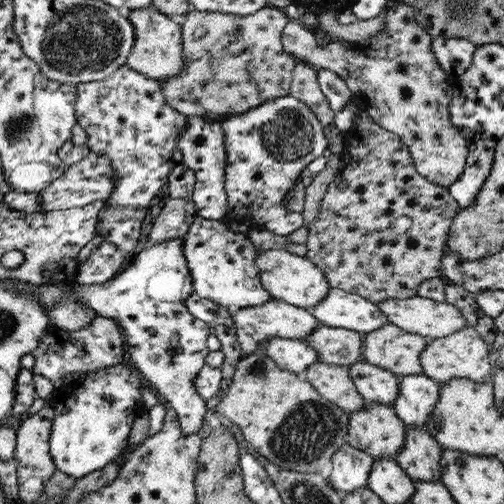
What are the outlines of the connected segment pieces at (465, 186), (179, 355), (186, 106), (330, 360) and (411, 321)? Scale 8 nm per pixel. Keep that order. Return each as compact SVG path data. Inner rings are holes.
M495 139L469 141L469 155L465 164L465 172L456 183L448 188L461 208L468 208L476 202L478 190L490 176L496 146Z
M183 237L143 249L122 273L102 284L31 284L16 278L2 281L19 292L37 292L46 314L54 303L75 294L84 305L94 309L98 317L115 320L125 333L130 362L142 372L148 386L160 394L160 400L168 408L177 412L184 432L198 433L201 430L208 408L207 400L197 391L196 378L210 354L208 338L212 334L212 325L198 320L187 305L194 290Z
M276 7L262 8L248 16L191 10L182 18L185 31L185 71L181 76L163 82L166 84L166 100L178 112L187 116L198 115L209 120L221 120L252 110L266 100L291 94L296 58L282 44L283 32L292 22L284 10Z
M320 325L305 339L317 349L320 360L326 364L352 367L364 358L364 336L347 328Z
M421 295L408 299L388 299L377 304L389 317L390 323L429 340L446 338L469 326L461 309L446 301L426 299Z

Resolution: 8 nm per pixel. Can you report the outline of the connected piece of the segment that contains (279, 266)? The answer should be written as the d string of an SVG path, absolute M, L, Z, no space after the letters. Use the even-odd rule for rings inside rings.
M282 249L261 250L257 257L257 267L265 290L273 298L295 307L311 310L329 296L332 288L325 271L318 268L308 256L299 256Z

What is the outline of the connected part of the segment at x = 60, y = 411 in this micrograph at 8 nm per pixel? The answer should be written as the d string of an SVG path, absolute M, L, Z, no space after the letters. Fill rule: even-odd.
M109 366L86 373L65 385L63 396L51 396L49 406L56 410L50 435L50 453L57 470L77 479L115 462L129 444L130 428L138 416L140 378L124 368Z

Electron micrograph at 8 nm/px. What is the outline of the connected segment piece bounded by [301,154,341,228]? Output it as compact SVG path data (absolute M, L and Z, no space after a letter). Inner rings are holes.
M338 154L329 156L326 168L304 188L304 210L301 213L303 227L308 228L309 224L318 217L320 202L327 193L328 185L334 181L334 176L341 164L340 158Z

